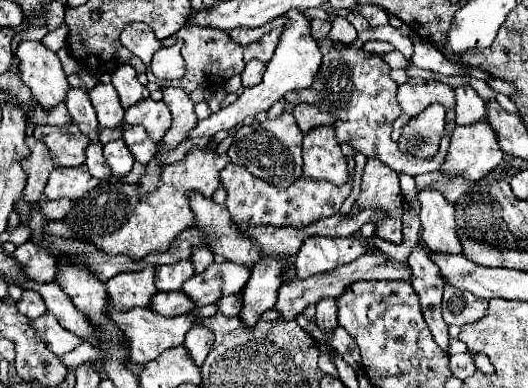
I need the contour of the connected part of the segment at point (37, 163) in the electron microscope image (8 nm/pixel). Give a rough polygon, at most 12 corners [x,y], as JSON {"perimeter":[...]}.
{"perimeter":[[26,138],[28,182],[20,200],[38,202],[54,162],[44,142]]}

